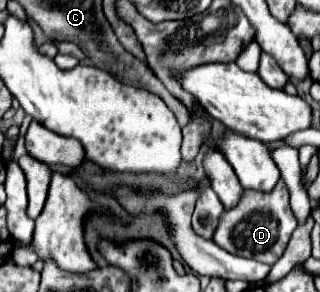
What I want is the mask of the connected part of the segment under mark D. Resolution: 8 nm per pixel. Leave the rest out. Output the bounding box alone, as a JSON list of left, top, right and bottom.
[214,181,298,265]

